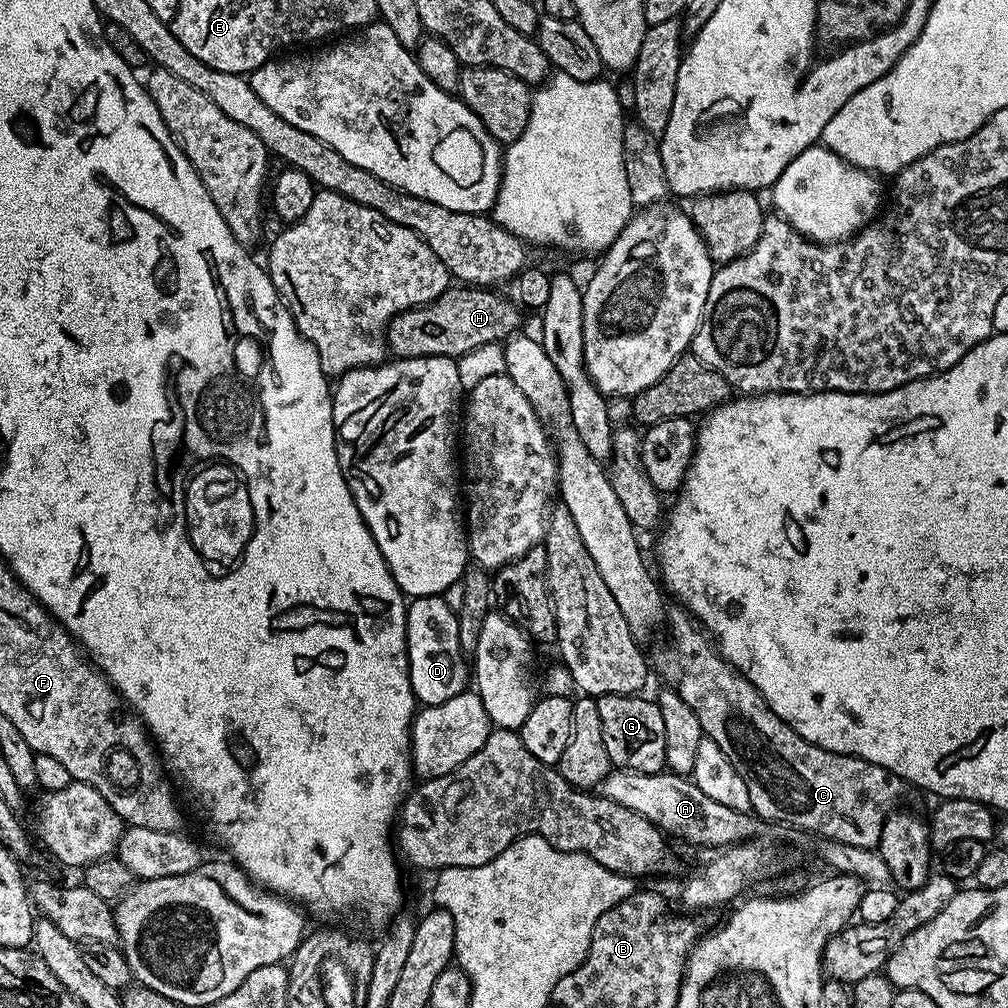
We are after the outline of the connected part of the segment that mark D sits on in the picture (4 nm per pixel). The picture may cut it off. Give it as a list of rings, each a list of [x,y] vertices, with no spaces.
[[[443,595],[418,596],[408,604],[406,614],[406,638],[408,639],[408,669],[410,670],[410,686],[414,690],[417,701],[421,705],[440,704],[463,692],[470,684],[470,668],[464,659],[466,653],[459,646],[457,609],[445,602]]]

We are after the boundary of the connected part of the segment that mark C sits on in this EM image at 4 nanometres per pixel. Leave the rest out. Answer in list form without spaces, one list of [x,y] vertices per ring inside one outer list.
[[[683,606],[675,607],[676,608],[669,607],[666,612],[666,627],[668,626],[669,640],[666,651],[658,658],[658,668],[661,674],[672,683],[669,685],[674,686],[674,691],[686,702],[686,706],[690,706],[690,710],[694,710],[694,714],[698,714],[698,722],[702,726],[705,737],[714,742],[718,742],[722,754],[726,754],[726,758],[730,758],[734,770],[738,770],[738,774],[742,774],[742,778],[746,782],[746,790],[750,790],[750,802],[752,803],[751,811],[763,820],[775,821],[777,824],[785,824],[790,828],[799,829],[804,834],[817,832],[817,837],[826,840],[836,840],[840,844],[849,844],[850,846],[856,846],[858,848],[875,849],[880,843],[882,826],[886,822],[886,818],[890,813],[897,811],[897,809],[901,807],[900,799],[904,796],[906,781],[900,776],[895,776],[890,770],[878,766],[874,762],[866,762],[860,756],[843,756],[837,752],[822,750],[822,746],[814,746],[810,742],[806,742],[806,738],[799,736],[786,722],[782,722],[782,718],[778,718],[778,714],[774,714],[774,710],[768,705],[766,698],[762,698],[762,694],[748,681],[748,677],[736,671],[736,669],[720,655],[715,639],[704,631],[696,617]]]

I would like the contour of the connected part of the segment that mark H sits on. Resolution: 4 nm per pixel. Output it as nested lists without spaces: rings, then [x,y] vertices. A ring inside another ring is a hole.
[[[450,286],[437,300],[399,312],[388,324],[389,353],[401,360],[419,356],[459,358],[478,346],[507,340],[521,331],[522,308],[515,299],[507,300],[496,292],[488,286]]]

